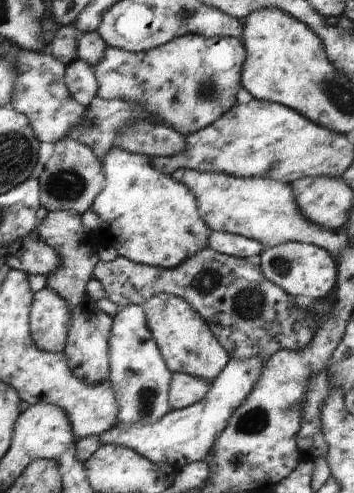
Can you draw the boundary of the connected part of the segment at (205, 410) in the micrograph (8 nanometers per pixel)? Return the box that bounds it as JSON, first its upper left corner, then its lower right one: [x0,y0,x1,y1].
[99,356,266,468]

